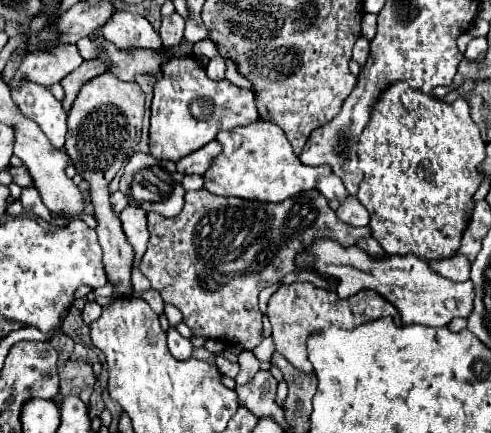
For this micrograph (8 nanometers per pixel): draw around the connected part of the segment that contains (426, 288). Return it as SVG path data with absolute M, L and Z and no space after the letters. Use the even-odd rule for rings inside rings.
M321 237L313 241L303 253L297 255L295 261L297 271L315 271L319 277L331 277L337 281L337 295L347 299L361 289L373 289L381 293L399 313L405 325L421 323L431 327L445 327L455 317L469 317L473 311L473 283L463 281L455 283L447 277L435 273L425 259L419 259L413 253L407 255L385 255L385 257L371 257L367 251L353 247L343 247L329 237Z

